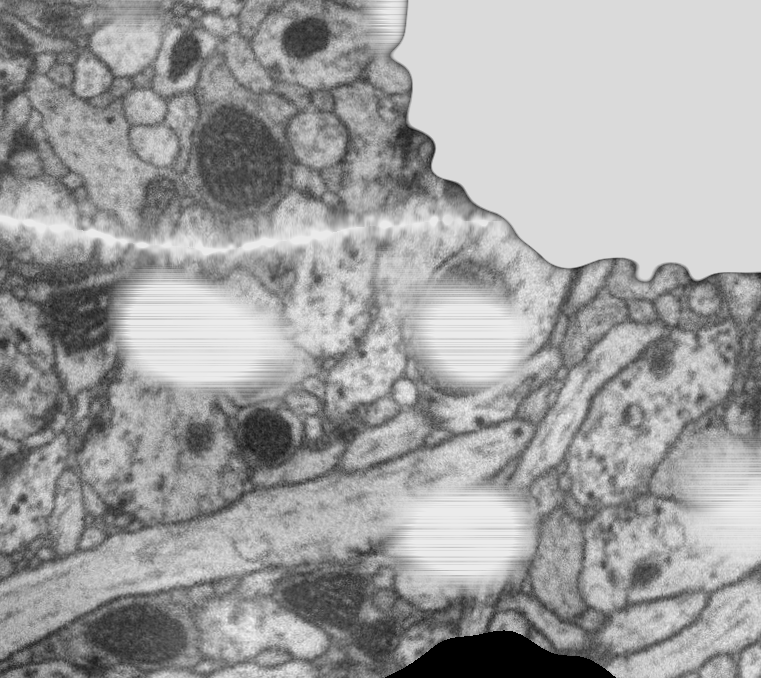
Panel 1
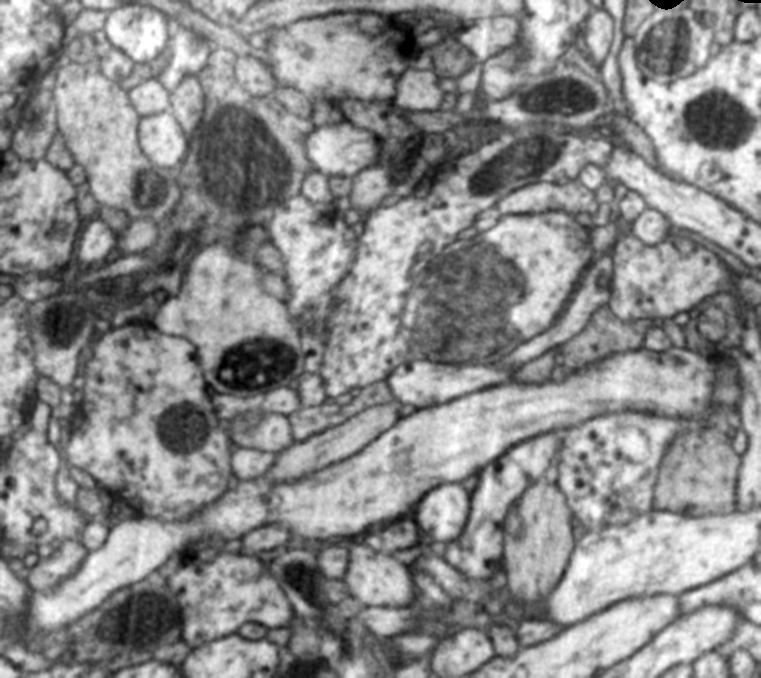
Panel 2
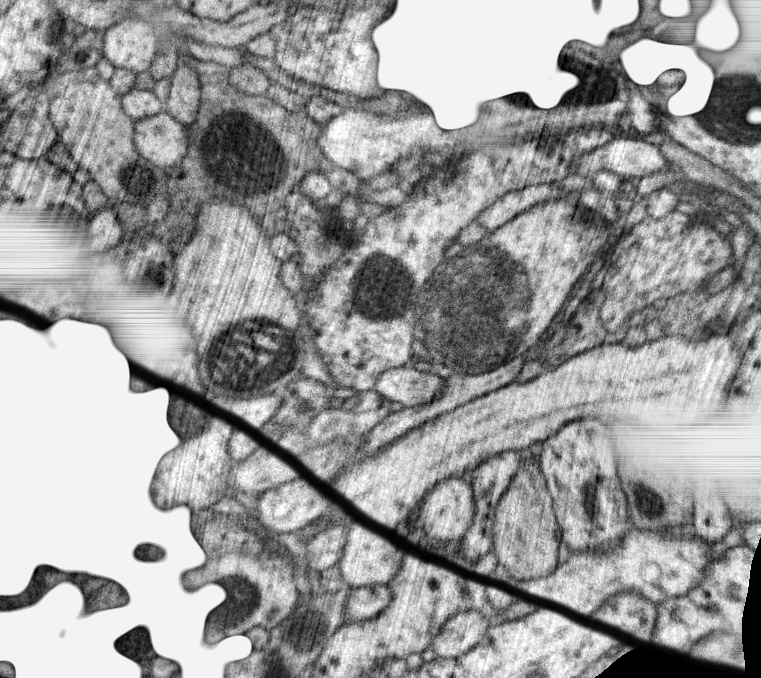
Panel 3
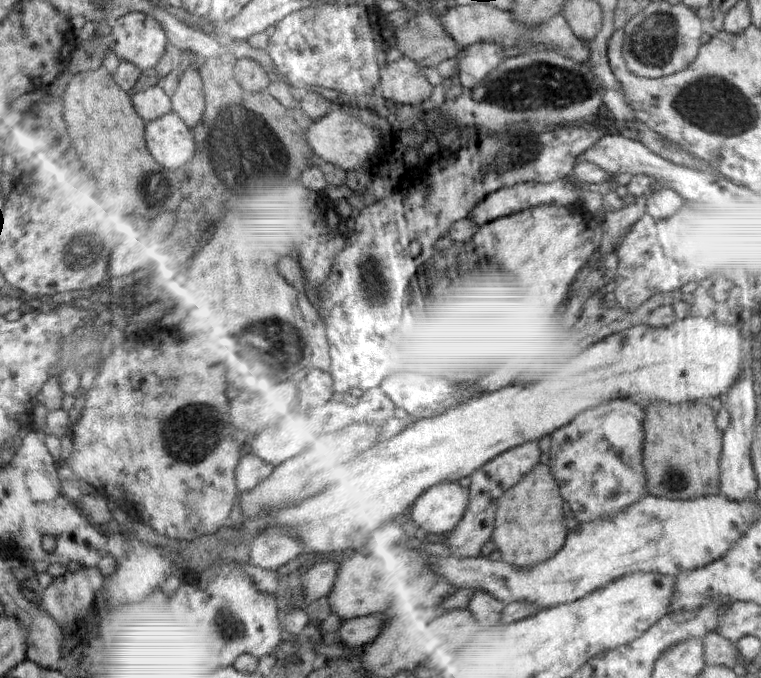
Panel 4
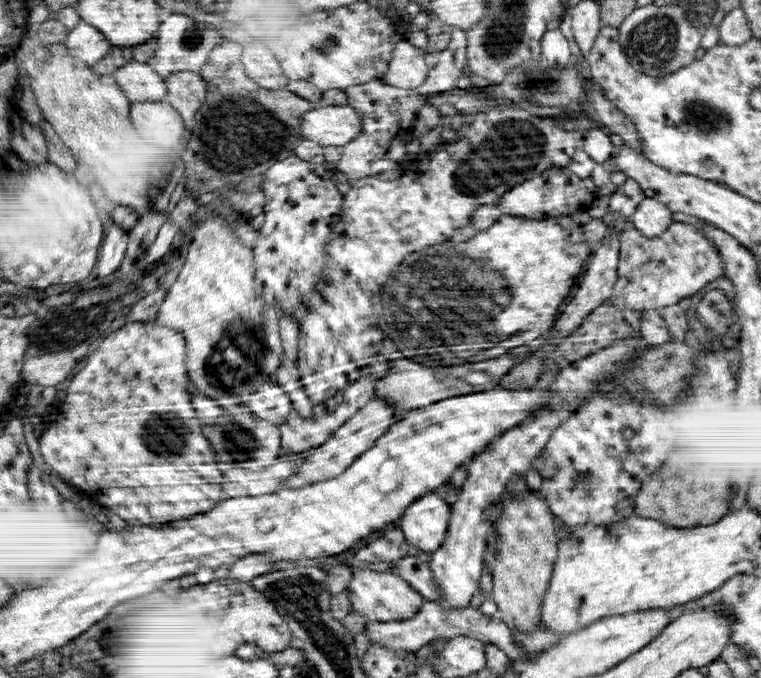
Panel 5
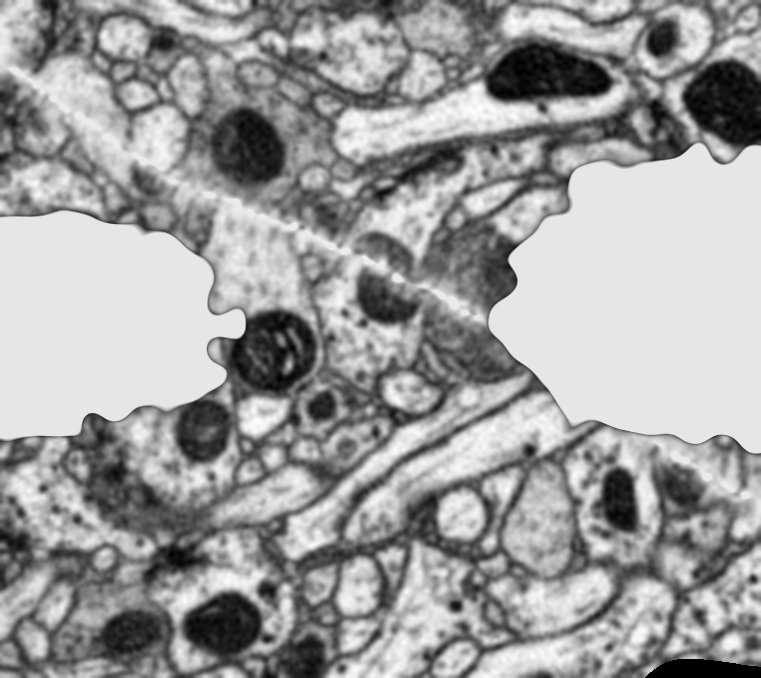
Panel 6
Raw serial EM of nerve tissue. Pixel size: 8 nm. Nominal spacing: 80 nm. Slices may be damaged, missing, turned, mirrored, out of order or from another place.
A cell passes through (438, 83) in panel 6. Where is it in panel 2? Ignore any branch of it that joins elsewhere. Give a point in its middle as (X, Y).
(419, 93)

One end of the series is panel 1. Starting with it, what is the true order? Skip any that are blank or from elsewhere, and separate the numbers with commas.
1, 5, 2, 4, 3, 6

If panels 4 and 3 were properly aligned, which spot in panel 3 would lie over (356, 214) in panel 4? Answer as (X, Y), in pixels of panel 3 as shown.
(364, 220)

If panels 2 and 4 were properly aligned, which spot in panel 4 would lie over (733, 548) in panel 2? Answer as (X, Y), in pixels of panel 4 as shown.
(729, 528)

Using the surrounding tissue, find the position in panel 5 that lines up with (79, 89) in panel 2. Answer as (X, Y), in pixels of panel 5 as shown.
(53, 69)

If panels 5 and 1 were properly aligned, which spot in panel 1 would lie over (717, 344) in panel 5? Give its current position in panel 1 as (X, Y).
(709, 327)

